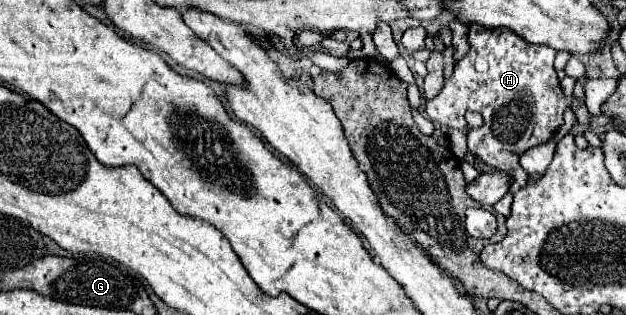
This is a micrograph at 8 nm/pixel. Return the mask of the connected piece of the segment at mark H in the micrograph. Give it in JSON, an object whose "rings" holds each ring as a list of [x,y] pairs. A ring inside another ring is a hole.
{"rings":[[[472,23],[470,25],[470,51],[456,63],[454,73],[446,79],[440,95],[426,103],[426,113],[432,121],[448,125],[452,129],[466,131],[468,149],[484,163],[510,171],[516,184],[509,190],[515,194],[527,183],[528,175],[520,167],[518,159],[530,147],[548,141],[564,123],[564,109],[572,107],[578,123],[588,123],[590,113],[584,103],[574,97],[564,97],[560,81],[554,69],[556,51],[546,45],[532,45],[510,29],[490,29]],[[466,111],[482,115],[484,125],[472,129],[466,125]]]}

